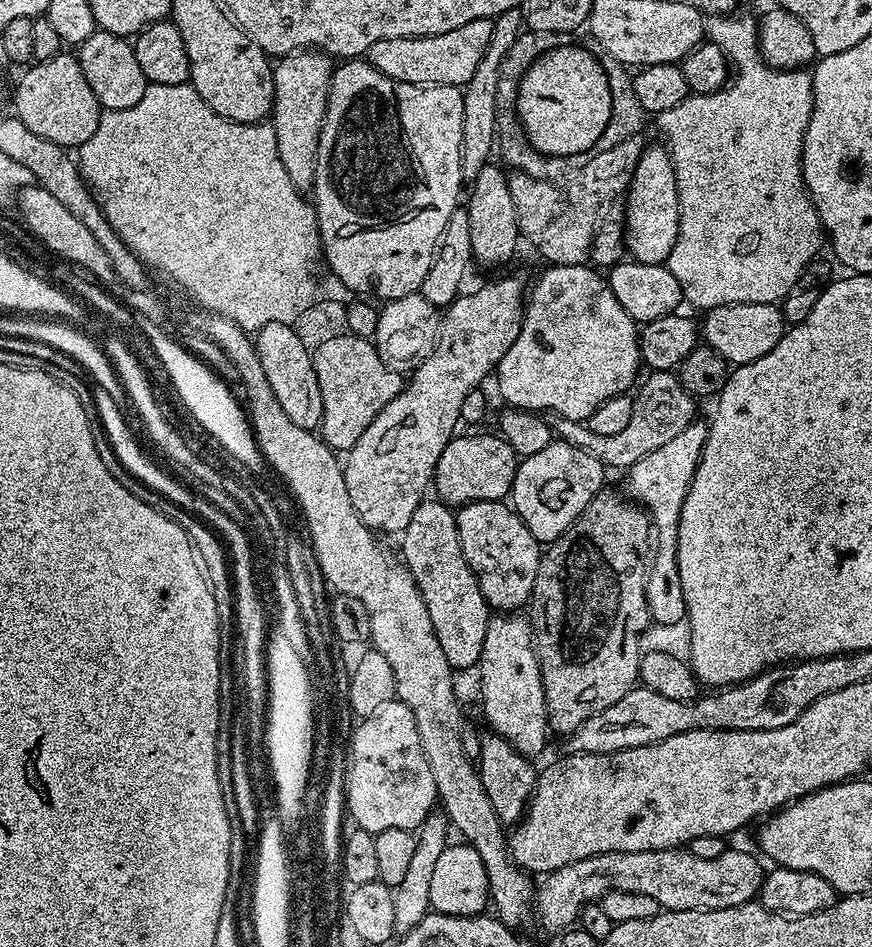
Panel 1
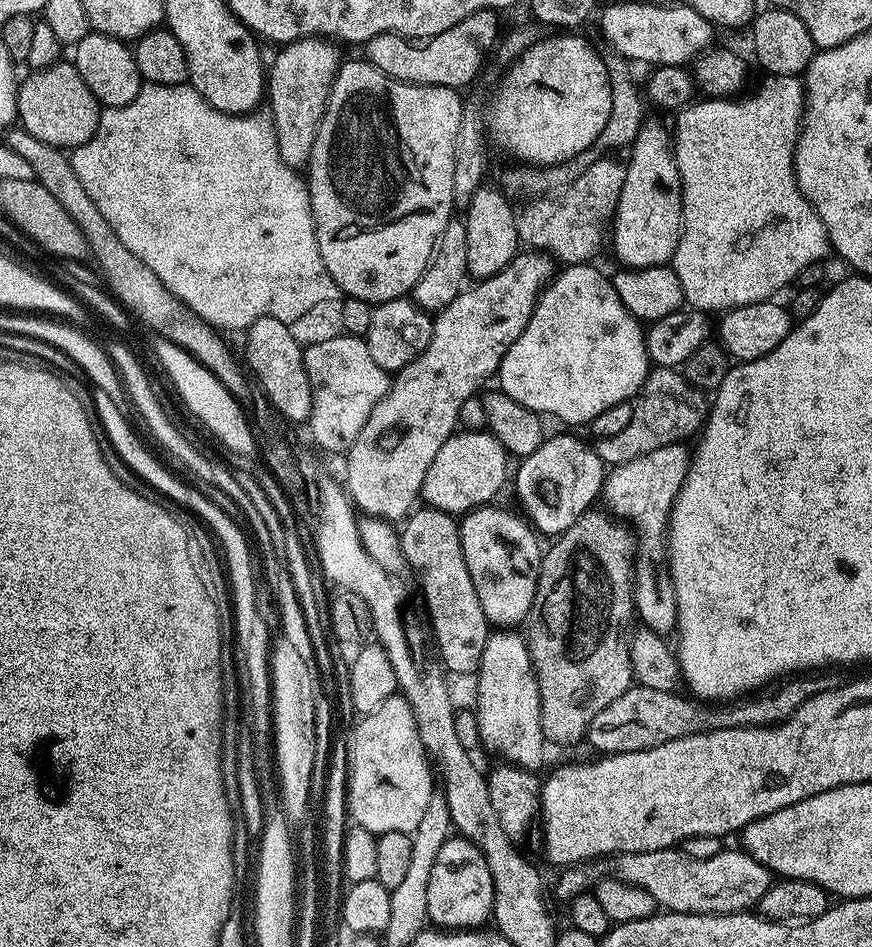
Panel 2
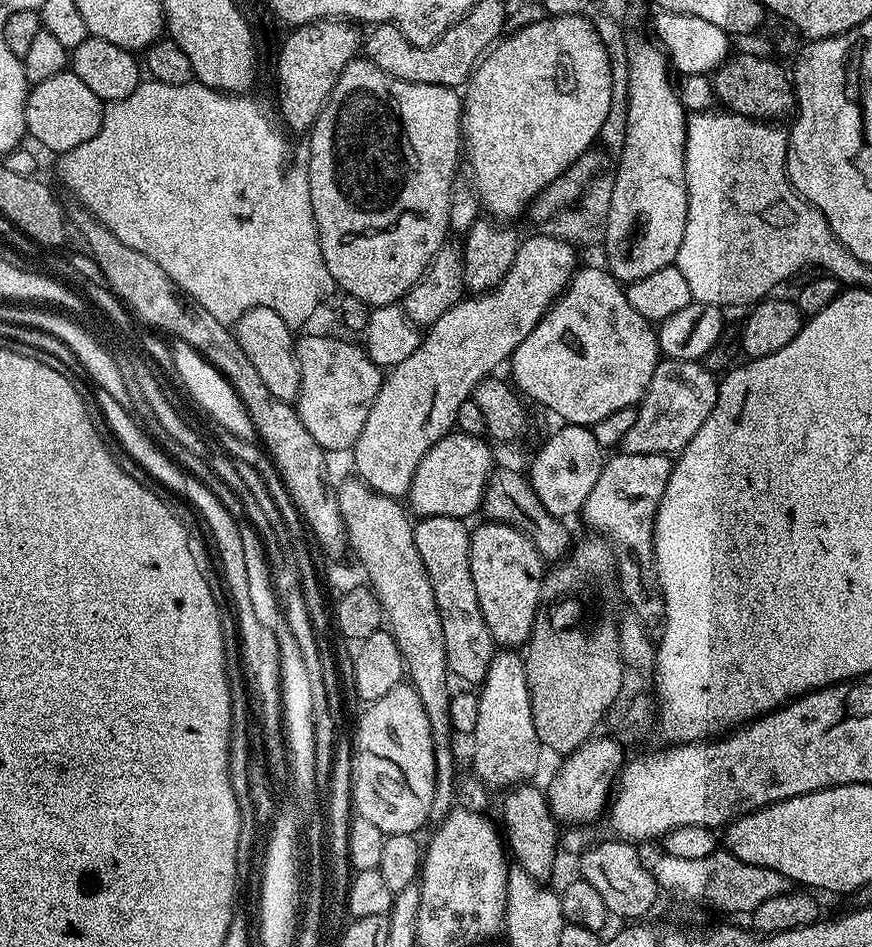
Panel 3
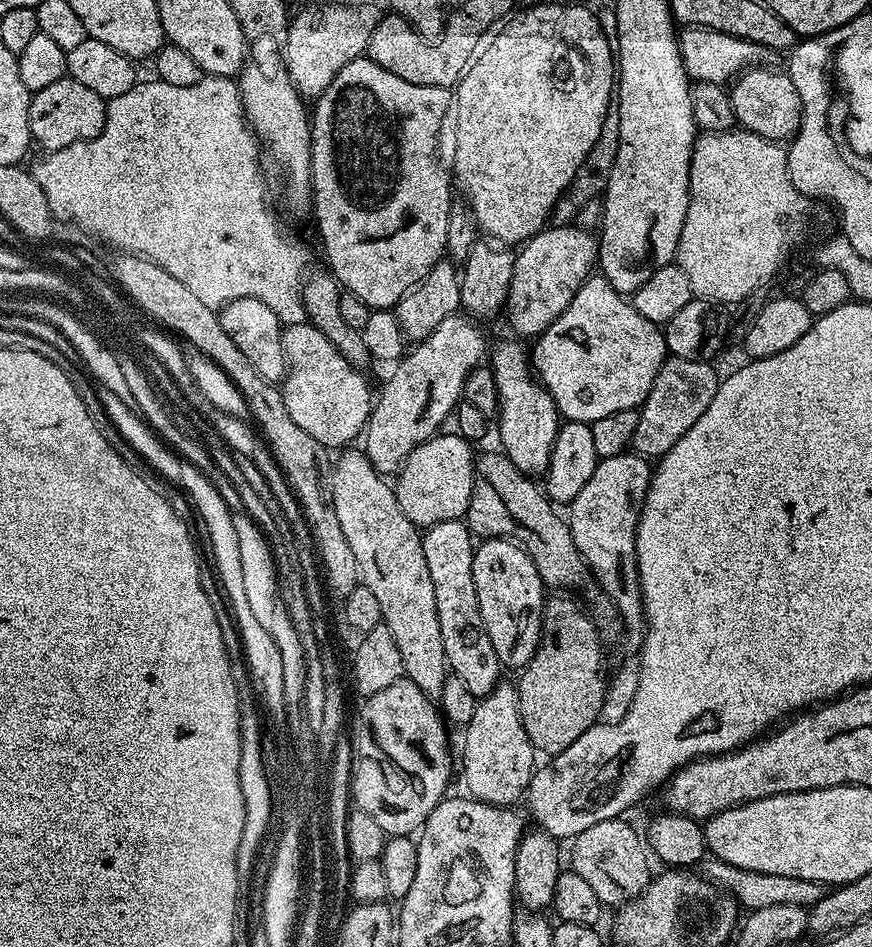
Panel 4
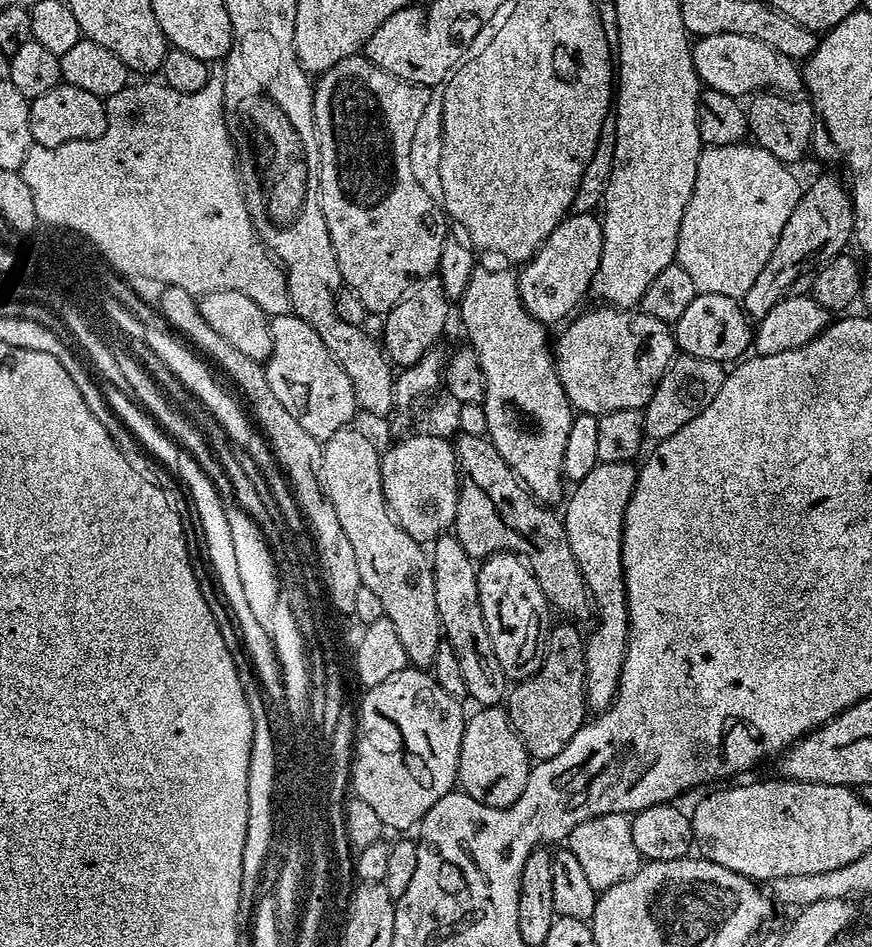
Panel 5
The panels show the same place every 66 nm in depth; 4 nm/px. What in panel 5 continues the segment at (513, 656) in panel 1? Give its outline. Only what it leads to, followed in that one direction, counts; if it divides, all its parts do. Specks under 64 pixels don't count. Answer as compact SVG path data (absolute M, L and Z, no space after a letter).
M503 707L480 708L465 719L456 775L459 787L470 798L474 798L474 802L495 808L508 808L518 802L522 790L526 790L529 767L529 754L512 729Z

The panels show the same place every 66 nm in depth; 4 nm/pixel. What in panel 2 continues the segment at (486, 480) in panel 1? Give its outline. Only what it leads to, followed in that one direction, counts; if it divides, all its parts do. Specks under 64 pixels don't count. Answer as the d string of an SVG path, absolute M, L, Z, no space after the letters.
M457 431L446 442L442 442L442 450L434 454L434 462L430 462L430 470L426 470L420 491L423 503L427 507L453 514L467 514L474 508L491 505L504 479L507 476L509 479L508 460L509 453L504 451L502 442L498 442L491 432Z

